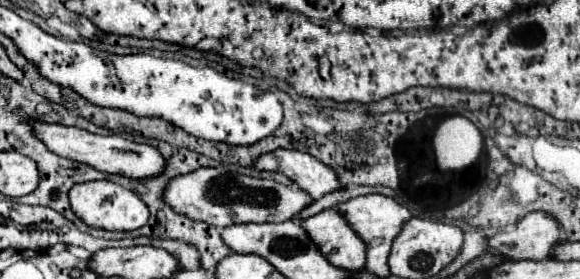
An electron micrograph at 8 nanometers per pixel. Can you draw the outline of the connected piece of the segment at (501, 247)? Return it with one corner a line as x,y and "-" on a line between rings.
529,213
517,225
501,229
489,239
489,251
521,261
521,259
547,259
557,245
561,225
547,213

